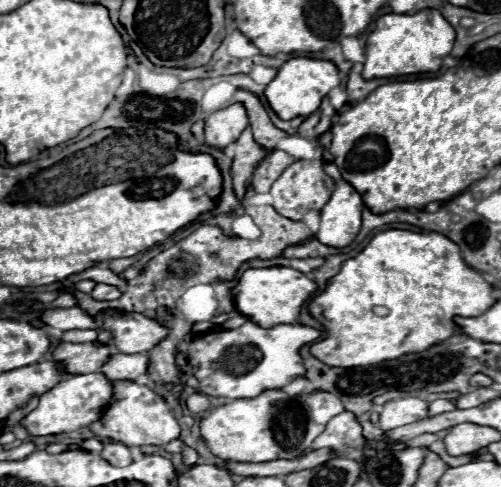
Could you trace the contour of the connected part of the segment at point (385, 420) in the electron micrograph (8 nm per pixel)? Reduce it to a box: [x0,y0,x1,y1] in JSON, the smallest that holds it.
[380,396,428,432]

